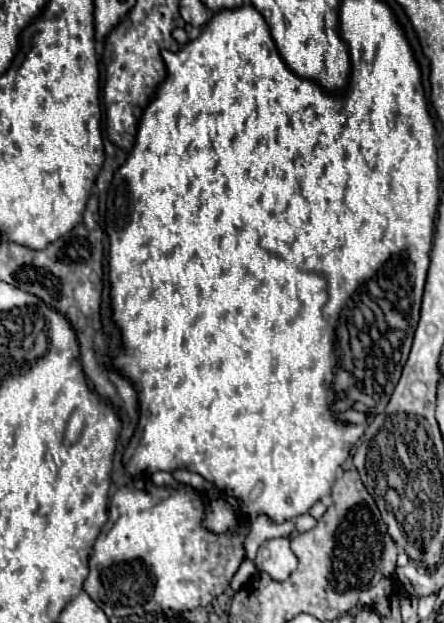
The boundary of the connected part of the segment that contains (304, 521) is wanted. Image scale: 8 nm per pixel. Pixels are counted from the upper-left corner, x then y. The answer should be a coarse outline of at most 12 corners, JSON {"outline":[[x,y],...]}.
{"outline":[[310,513],[296,517],[296,529],[310,531],[318,525]]}

